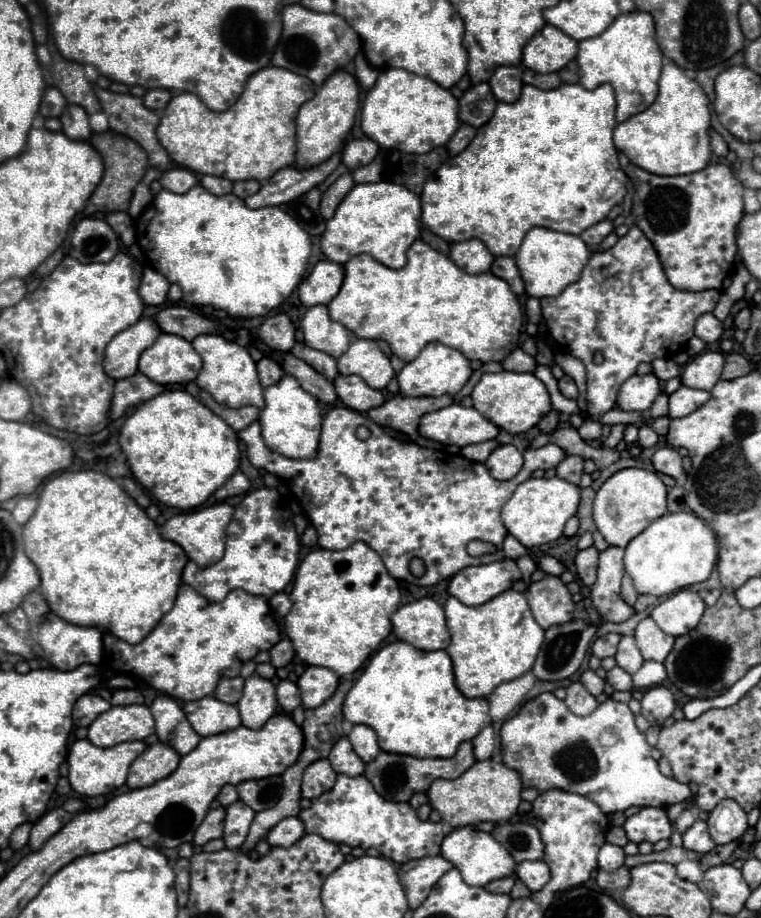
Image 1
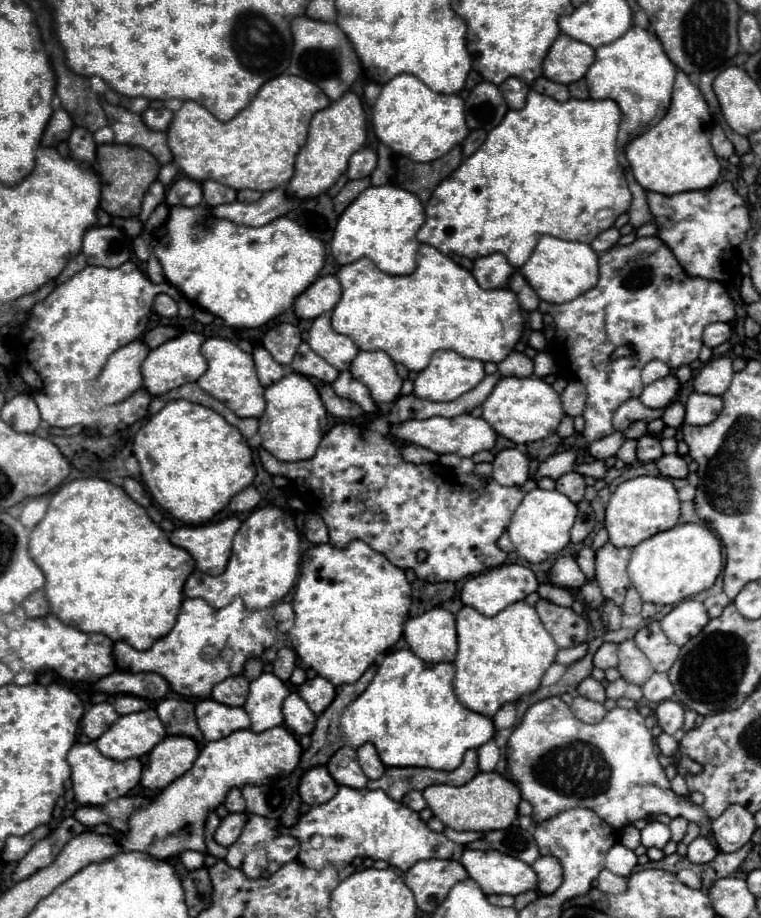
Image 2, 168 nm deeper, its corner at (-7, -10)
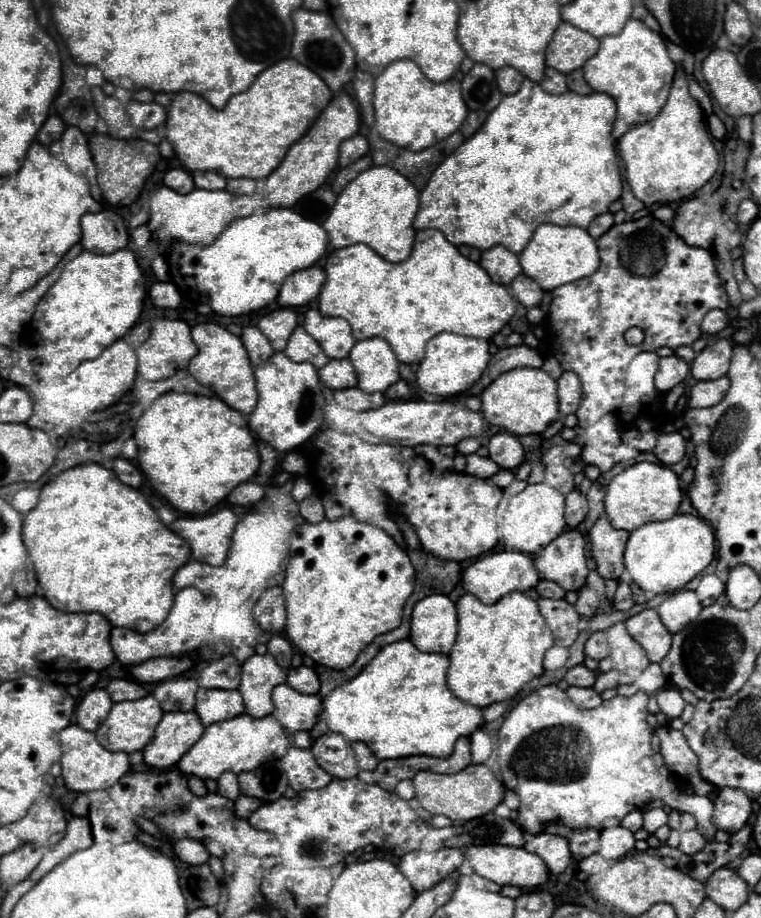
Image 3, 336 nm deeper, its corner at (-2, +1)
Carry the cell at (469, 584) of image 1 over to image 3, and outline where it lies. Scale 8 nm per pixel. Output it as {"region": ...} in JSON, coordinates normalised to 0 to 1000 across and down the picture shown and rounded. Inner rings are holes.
{"region":[[[656,600],[656,602],[640,602],[622,611],[608,622],[608,639],[611,644],[627,648],[637,659],[645,659],[664,650],[671,644],[693,644],[700,642],[708,635],[708,626],[700,618],[700,611],[695,605],[685,600]]]}

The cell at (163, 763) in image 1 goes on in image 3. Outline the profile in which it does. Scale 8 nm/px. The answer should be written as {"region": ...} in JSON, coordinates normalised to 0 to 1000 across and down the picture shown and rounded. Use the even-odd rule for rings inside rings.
{"region":[[[225,775],[206,788],[201,807],[188,816],[191,831],[206,838],[227,836],[267,801],[269,792],[256,775]]]}

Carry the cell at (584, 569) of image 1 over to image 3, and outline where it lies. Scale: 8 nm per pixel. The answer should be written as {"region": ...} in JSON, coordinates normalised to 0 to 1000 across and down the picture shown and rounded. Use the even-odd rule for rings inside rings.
{"region":[[[766,639],[761,644],[761,653],[756,657],[756,663],[761,666],[761,670],[766,670],[766,672],[774,674],[774,672],[779,672],[779,668],[784,666],[784,661],[787,661],[787,648],[782,644],[777,644],[774,639]]]}

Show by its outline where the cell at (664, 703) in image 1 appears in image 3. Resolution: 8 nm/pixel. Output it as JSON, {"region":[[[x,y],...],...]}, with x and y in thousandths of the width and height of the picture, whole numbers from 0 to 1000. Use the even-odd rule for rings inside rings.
{"region":[[[874,748],[863,755],[863,766],[866,766],[866,772],[869,777],[874,777],[876,781],[892,781],[898,777],[898,770],[900,770],[900,764],[892,755],[892,751],[887,748]]]}

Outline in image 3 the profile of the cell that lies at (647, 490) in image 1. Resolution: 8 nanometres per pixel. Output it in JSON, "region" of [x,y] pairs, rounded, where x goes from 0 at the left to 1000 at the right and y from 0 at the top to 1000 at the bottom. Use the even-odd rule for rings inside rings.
{"region":[[[845,502],[806,520],[795,539],[795,559],[808,576],[832,578],[853,568],[882,565],[890,559],[895,544],[898,535],[892,531],[892,520],[874,507]]]}

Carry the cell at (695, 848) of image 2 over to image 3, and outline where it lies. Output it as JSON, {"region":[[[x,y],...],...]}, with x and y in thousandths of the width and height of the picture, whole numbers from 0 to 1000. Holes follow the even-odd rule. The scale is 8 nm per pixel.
{"region":[[[908,903],[908,905],[900,905],[895,907],[895,918],[892,918],[892,925],[903,931],[911,931],[911,929],[919,929],[924,923],[926,923],[926,914],[921,912],[921,907],[916,903]]]}

